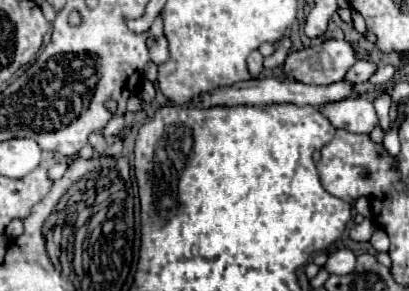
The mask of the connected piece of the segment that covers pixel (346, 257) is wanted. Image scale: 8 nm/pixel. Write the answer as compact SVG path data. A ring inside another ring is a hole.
M347 247L337 249L329 257L329 261L325 263L325 269L329 273L335 273L335 275L347 275L347 273L353 271L353 267L355 267L355 253L351 249L347 249Z

